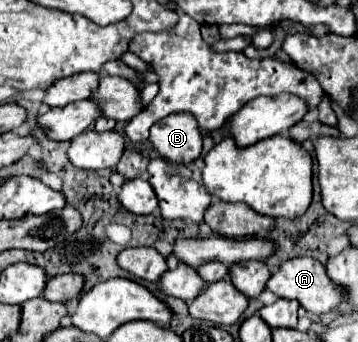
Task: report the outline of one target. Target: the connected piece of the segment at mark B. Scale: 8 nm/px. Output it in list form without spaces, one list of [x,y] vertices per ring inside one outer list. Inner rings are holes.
[[[169,114],[153,126],[149,142],[175,164],[191,164],[201,154],[201,132],[191,114]]]

